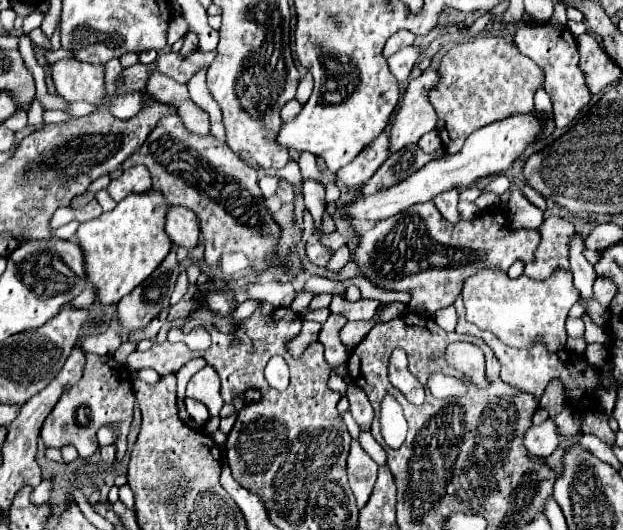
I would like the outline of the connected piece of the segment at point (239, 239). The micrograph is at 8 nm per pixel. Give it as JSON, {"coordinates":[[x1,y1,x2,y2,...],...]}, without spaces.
{"coordinates":[[168,113,148,135,142,149,122,163,122,169,138,163,148,167,154,187,160,189,172,205,184,205,196,213,206,245,206,265,220,265,224,253,242,251,256,273,266,271,266,257,276,261,286,273,302,273,302,261,294,249,286,257,290,265,284,265,284,257,278,251,282,227,274,221,264,203,258,187,258,169,242,161,228,145,214,137,190,133,176,113]]}

